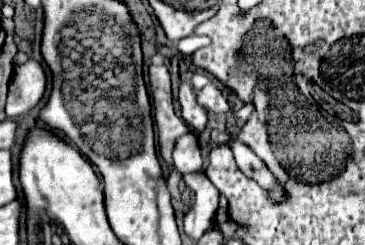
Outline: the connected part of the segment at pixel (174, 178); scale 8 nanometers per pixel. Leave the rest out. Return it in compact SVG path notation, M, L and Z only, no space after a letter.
M172 170L167 177L167 187L172 198L181 200L181 193L179 190L179 184L182 181L182 175L175 170Z

